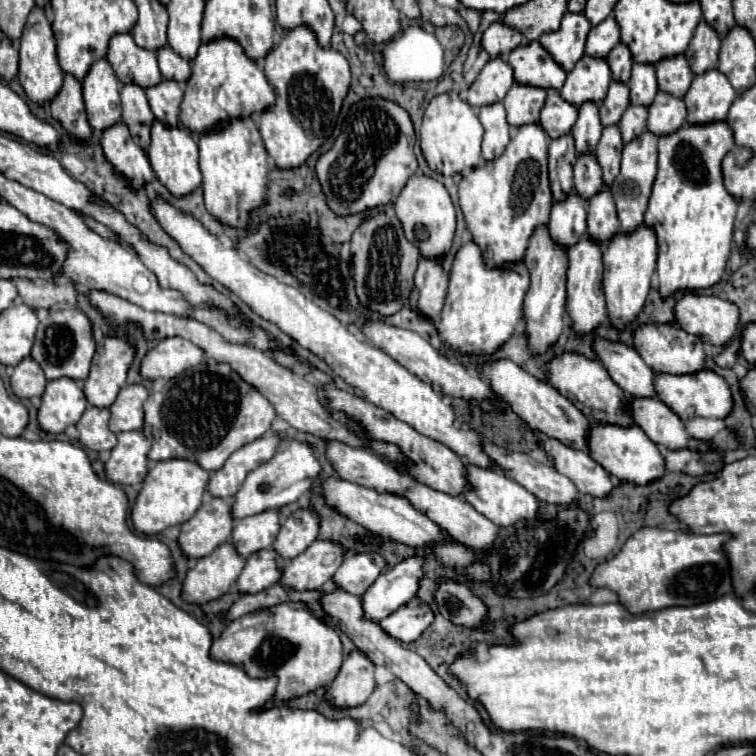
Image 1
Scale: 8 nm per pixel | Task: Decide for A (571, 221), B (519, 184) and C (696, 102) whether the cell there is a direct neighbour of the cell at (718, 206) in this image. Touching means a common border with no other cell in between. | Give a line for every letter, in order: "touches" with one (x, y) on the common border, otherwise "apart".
A: apart
B: apart
C: touches (706, 121)

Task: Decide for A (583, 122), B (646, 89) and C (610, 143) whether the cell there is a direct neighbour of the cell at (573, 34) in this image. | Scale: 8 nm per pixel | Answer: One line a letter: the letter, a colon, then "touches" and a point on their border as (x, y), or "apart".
A: apart
B: apart
C: apart

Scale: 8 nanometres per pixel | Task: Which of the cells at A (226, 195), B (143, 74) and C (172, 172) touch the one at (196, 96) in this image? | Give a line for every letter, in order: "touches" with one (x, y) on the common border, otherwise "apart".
A: touches (224, 119)
B: apart
C: touches (187, 128)

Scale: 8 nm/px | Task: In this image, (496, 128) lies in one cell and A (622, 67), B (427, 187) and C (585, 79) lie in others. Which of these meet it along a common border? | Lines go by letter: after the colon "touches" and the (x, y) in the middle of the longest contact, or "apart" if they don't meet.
A: apart
B: apart
C: apart

